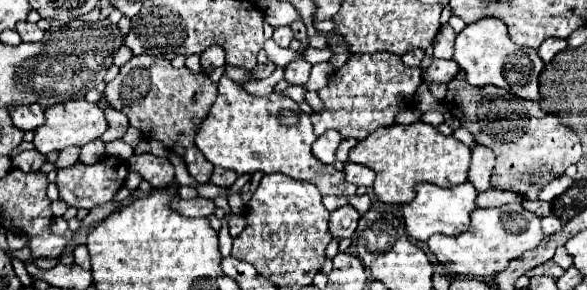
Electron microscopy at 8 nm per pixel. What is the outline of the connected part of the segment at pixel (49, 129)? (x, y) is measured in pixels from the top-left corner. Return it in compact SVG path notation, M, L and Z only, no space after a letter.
M86 99L48 107L44 111L44 115L46 115L46 123L42 127L38 127L36 137L34 137L34 145L42 155L48 155L52 151L62 151L64 147L70 147L70 145L82 147L82 145L102 137L102 133L108 129L108 121L104 117L102 107L98 107L96 103L88 103Z

